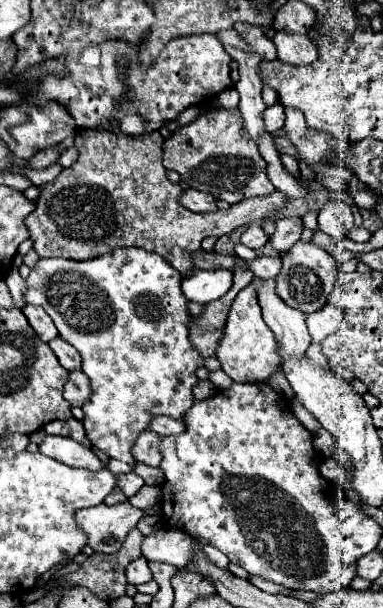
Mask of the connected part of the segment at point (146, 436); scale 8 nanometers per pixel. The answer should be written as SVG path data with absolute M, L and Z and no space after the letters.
M143 431L139 435L139 439L133 445L133 455L137 461L151 465L151 467L159 467L163 455L159 451L159 443L161 443L161 435L153 433L153 431Z

